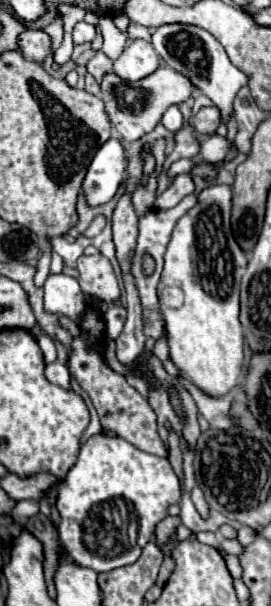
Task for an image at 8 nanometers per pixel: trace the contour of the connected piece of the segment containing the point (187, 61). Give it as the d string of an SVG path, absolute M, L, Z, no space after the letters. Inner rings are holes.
M171 23L171 25L159 25L151 37L151 43L155 47L155 51L161 55L161 59L173 67L175 71L183 73L185 77L191 79L191 83L205 93L223 113L223 121L229 119L229 115L233 113L233 99L237 95L237 91L241 89L241 85L247 85L249 77L245 73L241 73L227 57L225 49L221 47L221 43L205 29L195 27L195 25L179 25L179 23Z

